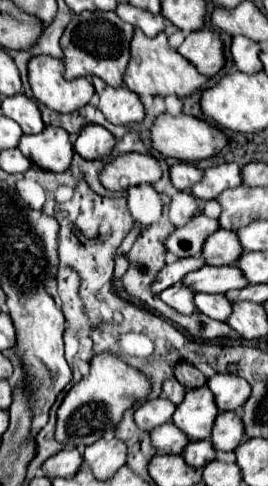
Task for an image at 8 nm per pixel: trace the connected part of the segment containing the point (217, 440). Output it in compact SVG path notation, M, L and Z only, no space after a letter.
M234 411L220 413L212 429L212 445L216 451L234 451L244 439L244 423Z

